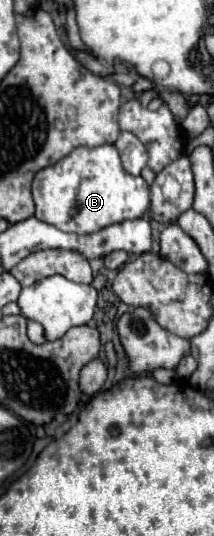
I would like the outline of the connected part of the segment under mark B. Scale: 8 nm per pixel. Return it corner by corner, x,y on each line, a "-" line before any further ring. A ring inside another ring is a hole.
102,145
96,149
76,147
56,165
36,173
32,195
36,203
36,217
40,221
76,235
94,233
126,219
138,219
150,205
146,181
122,169
120,155
114,145

